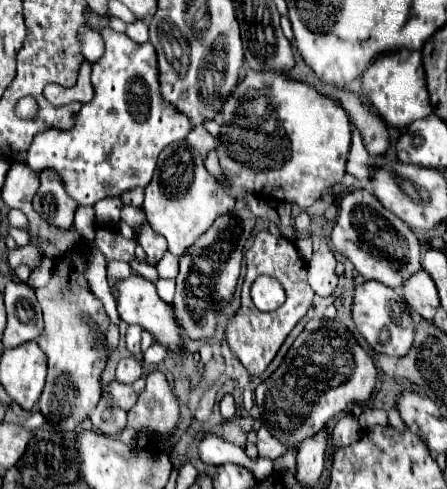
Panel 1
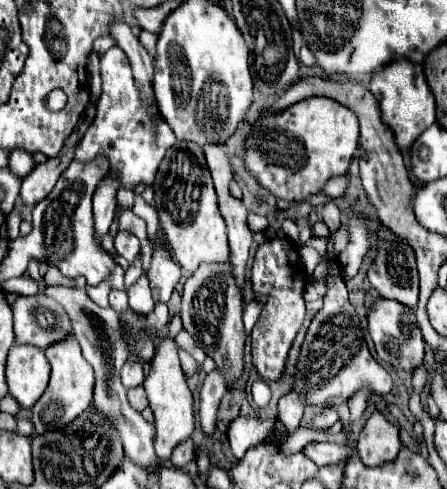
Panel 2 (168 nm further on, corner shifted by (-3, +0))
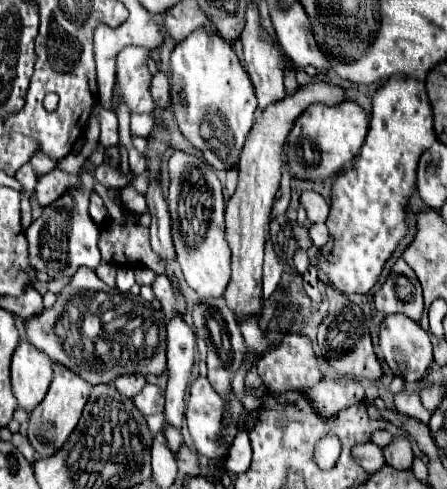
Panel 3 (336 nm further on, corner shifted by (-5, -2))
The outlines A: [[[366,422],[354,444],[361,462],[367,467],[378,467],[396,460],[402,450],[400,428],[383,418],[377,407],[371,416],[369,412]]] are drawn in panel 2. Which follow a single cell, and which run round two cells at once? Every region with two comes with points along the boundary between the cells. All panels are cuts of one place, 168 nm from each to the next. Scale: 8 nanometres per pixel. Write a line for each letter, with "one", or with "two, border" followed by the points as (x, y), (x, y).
A: one

